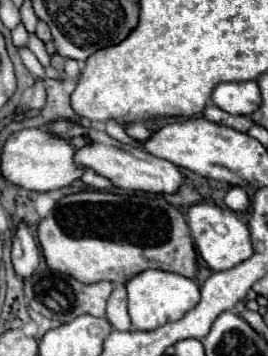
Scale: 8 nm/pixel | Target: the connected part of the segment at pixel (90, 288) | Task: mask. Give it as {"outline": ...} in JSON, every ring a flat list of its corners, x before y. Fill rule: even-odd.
{"outline":[[43,271,43,273,35,273,29,277,29,283,31,283,31,291,27,293,29,297,29,305,49,317,49,319,55,319,59,323,69,323,73,321,75,317,79,315,93,315,93,317,103,317,105,315,105,303,107,303,107,297,111,295,111,289,113,285,109,281,97,281,97,283,91,283,91,285,85,285,77,279,73,279,71,275,67,273,61,273,61,271]]}

